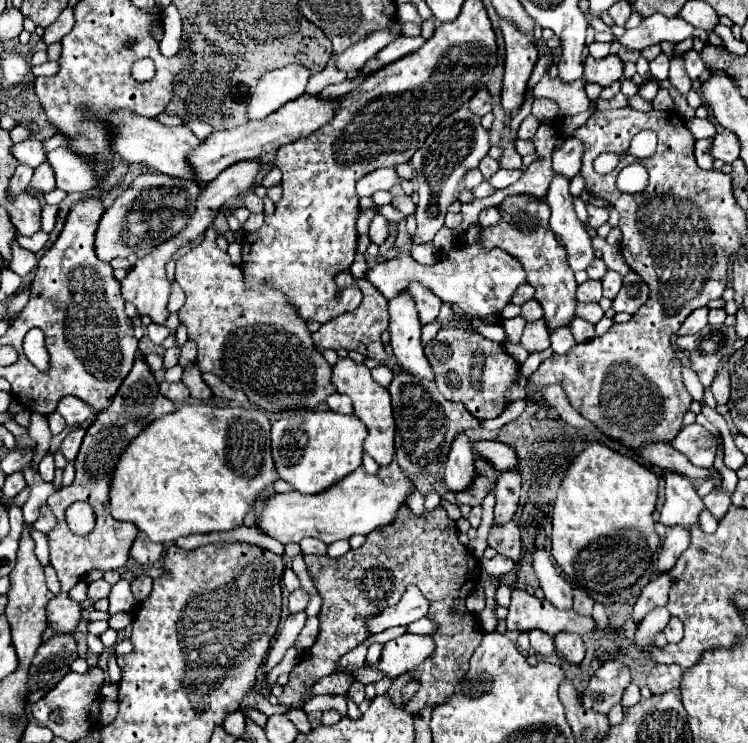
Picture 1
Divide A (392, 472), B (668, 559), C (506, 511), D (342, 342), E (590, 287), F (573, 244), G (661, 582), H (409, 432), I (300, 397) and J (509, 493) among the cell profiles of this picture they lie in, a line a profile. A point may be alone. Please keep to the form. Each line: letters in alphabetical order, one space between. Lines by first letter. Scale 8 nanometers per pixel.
A
B
C J
D
E
F
G
H
I

